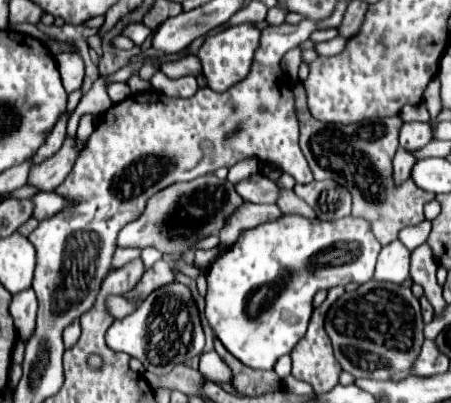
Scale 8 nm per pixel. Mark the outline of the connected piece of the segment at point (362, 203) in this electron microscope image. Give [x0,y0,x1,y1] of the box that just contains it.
[297,93,435,245]

